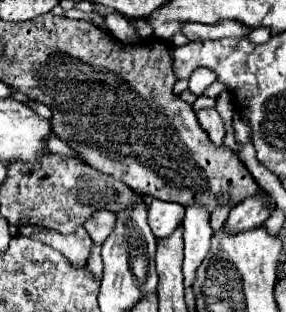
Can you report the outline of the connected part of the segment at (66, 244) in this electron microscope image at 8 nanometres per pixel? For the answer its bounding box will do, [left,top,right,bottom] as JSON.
[19,226,93,268]

